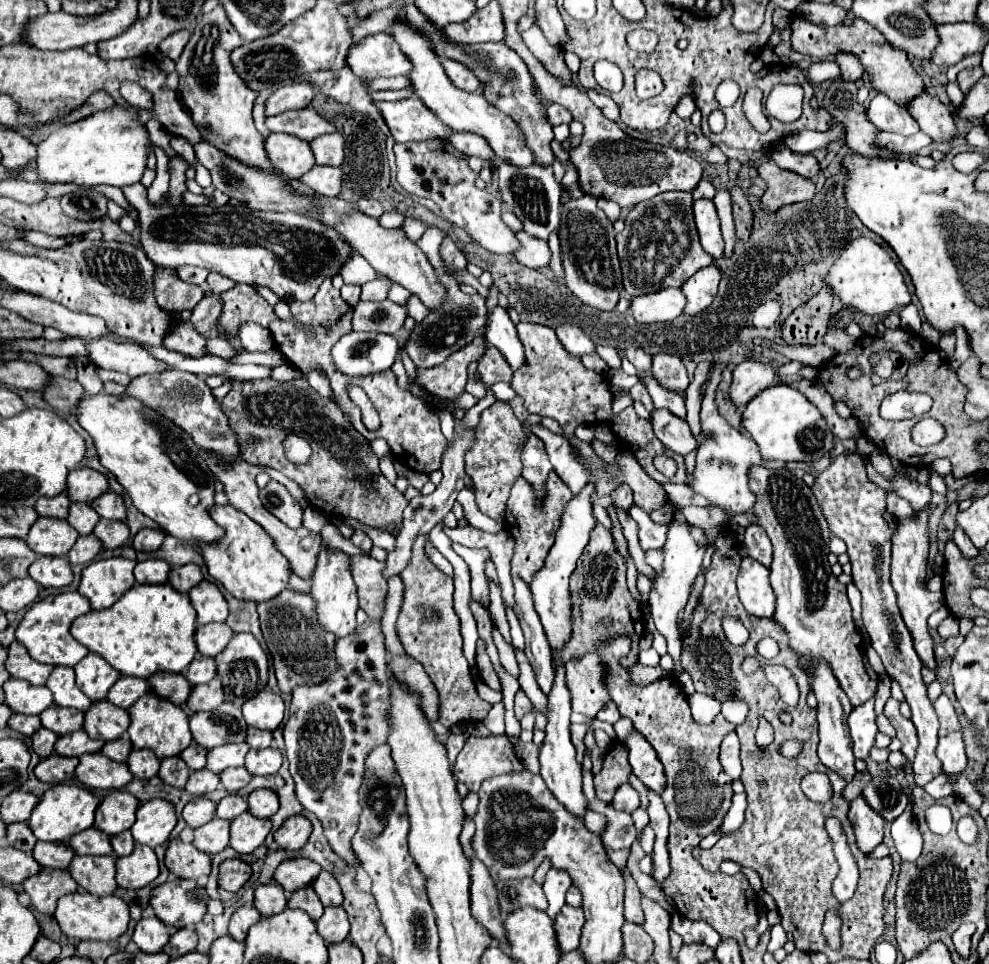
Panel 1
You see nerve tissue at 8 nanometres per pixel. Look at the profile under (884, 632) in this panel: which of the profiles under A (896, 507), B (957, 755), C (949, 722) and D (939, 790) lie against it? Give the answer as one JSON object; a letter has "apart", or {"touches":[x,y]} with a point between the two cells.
{"A":{"touches":[887,508]},"B":{"touches":[937,755]},"C":{"touches":[937,718]},"D":{"touches":[931,779]}}

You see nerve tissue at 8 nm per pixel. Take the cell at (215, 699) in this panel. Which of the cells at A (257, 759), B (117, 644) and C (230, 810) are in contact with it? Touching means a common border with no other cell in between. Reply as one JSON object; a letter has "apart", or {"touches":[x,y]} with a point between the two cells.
{"A":"apart","B":"apart","C":"apart"}

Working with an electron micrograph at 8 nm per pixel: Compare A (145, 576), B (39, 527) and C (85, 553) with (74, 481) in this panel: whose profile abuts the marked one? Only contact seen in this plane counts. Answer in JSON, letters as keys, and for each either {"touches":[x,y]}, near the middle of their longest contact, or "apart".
{"A":"apart","B":"apart","C":"apart"}

